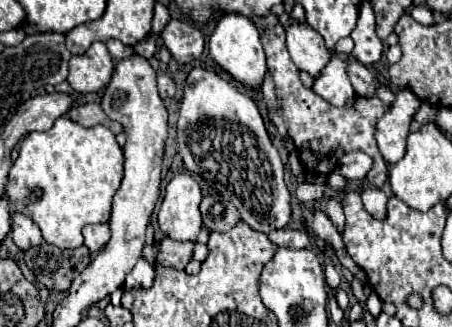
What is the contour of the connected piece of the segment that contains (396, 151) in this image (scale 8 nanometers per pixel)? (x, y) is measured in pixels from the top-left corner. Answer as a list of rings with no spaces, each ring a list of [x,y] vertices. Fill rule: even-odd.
[[[381,87],[377,91],[377,97],[387,106],[395,101],[387,109],[387,113],[377,121],[375,139],[377,139],[383,159],[387,163],[397,163],[405,155],[405,139],[409,133],[409,125],[411,125],[413,115],[417,113],[421,101],[409,89],[401,89],[395,99],[393,91]]]

